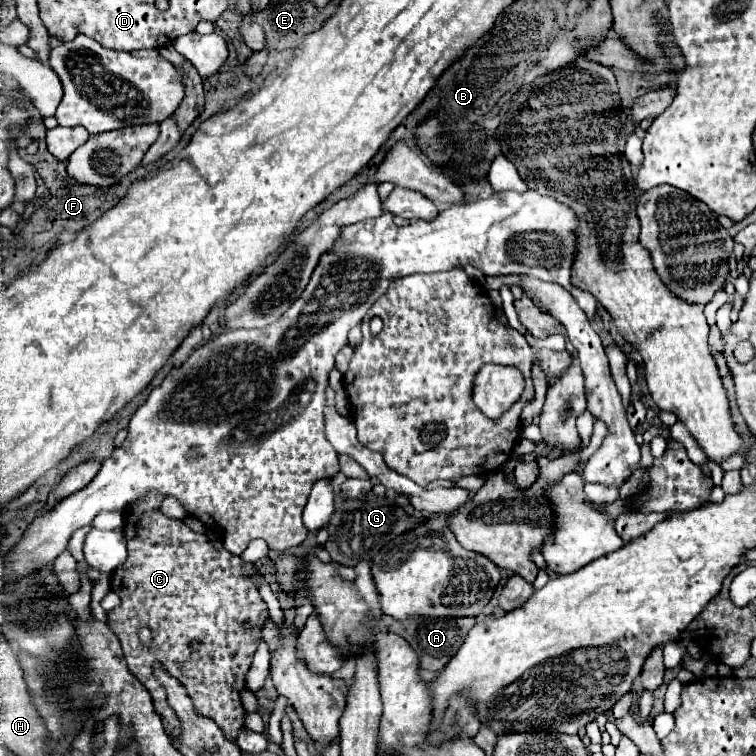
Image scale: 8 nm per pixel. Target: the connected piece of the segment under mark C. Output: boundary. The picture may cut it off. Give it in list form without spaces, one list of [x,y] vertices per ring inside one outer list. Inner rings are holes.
[[[148,494],[126,512],[128,560],[112,572],[112,590],[122,598],[122,604],[108,612],[106,624],[118,636],[130,672],[148,688],[156,712],[166,716],[172,734],[178,732],[178,718],[166,706],[166,694],[150,674],[150,664],[154,662],[160,662],[178,678],[194,700],[196,710],[212,718],[228,740],[234,740],[244,726],[240,690],[252,664],[260,626],[268,618],[268,608],[256,584],[244,580],[244,574],[254,570],[254,566],[240,556],[230,556],[226,550],[214,550],[210,544],[200,542],[194,536],[206,534],[192,532],[182,520],[162,516],[158,512],[162,500],[162,494]],[[244,622],[254,626],[254,630],[246,630]],[[140,626],[152,630],[150,648],[144,648],[138,640]],[[192,640],[200,640],[200,650],[188,648]]]

